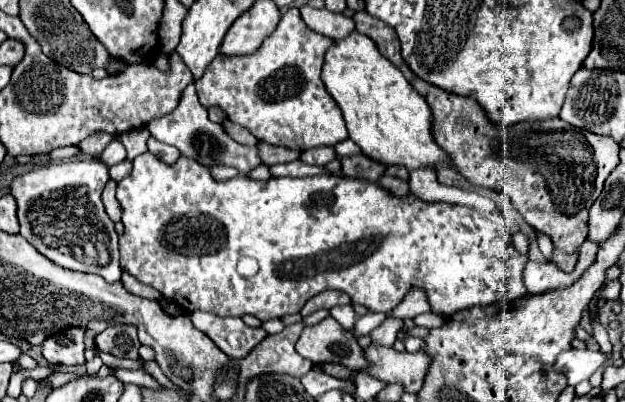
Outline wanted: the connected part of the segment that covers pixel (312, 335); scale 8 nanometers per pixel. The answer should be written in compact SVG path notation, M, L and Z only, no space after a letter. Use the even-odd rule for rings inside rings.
M331 316L315 326L305 326L295 348L311 362L335 362L351 370L363 370L369 366L365 352L353 334L343 330Z

